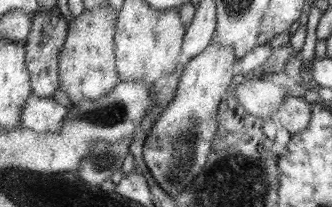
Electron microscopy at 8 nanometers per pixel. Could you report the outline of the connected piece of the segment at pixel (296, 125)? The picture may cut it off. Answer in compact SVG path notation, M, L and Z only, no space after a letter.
M289 94L279 105L275 120L281 122L291 135L300 133L309 126L310 103L301 97Z

